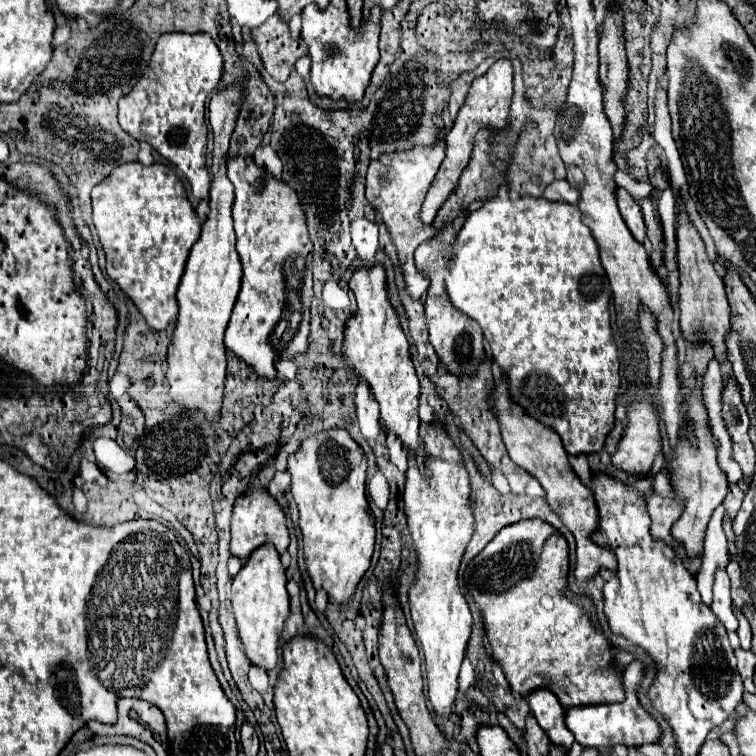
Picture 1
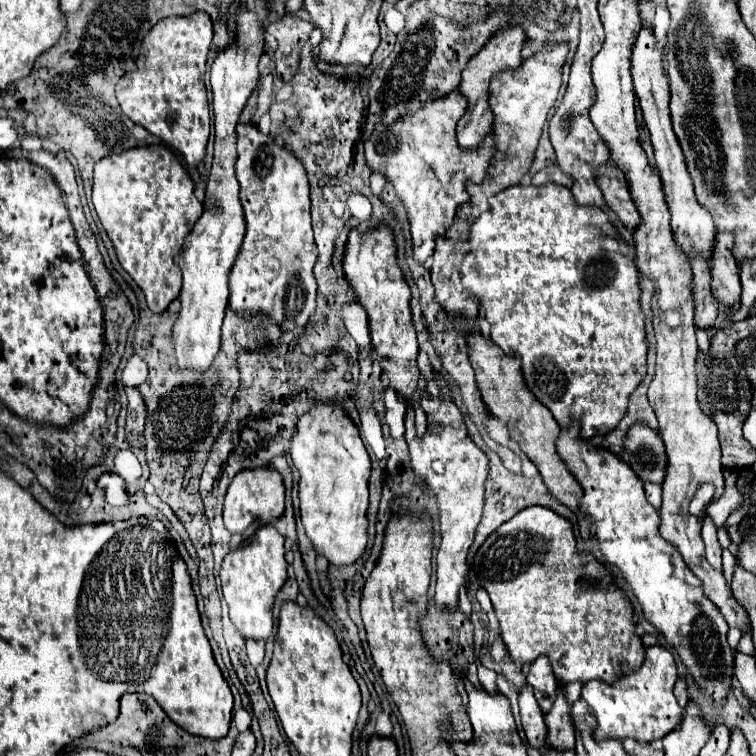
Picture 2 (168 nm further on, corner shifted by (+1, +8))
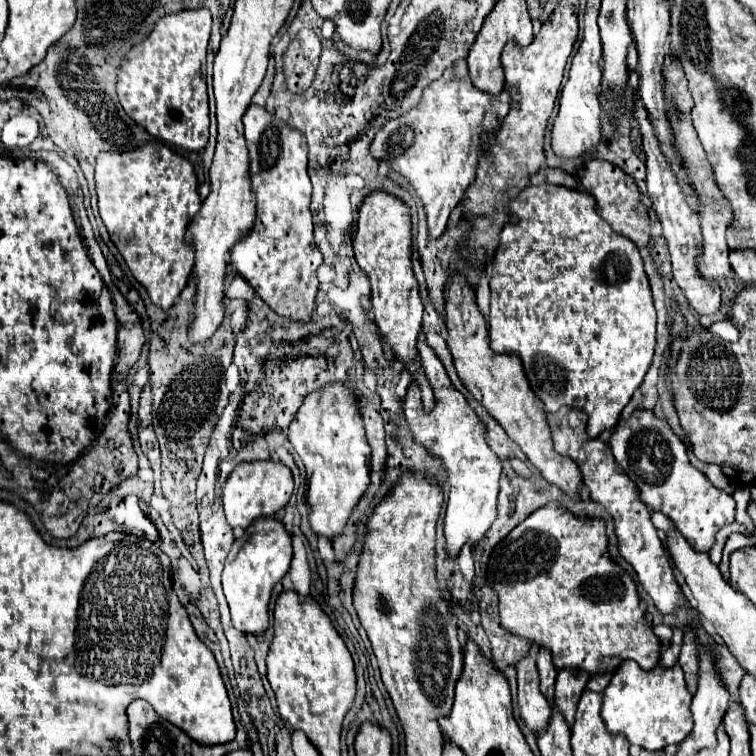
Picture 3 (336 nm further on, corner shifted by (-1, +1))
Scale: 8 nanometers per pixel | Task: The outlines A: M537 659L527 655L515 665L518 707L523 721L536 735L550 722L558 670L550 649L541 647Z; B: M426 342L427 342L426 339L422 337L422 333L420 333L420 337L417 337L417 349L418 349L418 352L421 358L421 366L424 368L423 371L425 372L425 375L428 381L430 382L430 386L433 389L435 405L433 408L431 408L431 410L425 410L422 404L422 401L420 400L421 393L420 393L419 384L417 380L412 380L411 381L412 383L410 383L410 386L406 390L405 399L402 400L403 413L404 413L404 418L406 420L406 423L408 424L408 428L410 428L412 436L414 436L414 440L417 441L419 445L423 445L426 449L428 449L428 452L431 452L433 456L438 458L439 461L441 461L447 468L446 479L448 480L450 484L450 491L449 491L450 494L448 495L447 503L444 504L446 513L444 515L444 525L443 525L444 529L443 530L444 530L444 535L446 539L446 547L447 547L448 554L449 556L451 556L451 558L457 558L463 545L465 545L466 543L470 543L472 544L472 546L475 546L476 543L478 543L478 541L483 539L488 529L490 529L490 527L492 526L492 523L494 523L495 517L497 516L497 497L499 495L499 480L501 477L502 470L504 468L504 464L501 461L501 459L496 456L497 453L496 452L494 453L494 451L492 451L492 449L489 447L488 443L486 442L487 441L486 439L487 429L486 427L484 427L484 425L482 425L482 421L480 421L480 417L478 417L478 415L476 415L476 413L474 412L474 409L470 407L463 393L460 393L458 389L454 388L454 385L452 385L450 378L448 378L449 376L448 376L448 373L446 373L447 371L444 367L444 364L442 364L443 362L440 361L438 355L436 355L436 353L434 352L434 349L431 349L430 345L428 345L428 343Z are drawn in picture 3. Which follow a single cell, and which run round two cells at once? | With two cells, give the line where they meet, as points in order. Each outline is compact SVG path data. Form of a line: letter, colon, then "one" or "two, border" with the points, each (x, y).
A: two, border (535, 661), (539, 679), (538, 688), (552, 703)
B: one

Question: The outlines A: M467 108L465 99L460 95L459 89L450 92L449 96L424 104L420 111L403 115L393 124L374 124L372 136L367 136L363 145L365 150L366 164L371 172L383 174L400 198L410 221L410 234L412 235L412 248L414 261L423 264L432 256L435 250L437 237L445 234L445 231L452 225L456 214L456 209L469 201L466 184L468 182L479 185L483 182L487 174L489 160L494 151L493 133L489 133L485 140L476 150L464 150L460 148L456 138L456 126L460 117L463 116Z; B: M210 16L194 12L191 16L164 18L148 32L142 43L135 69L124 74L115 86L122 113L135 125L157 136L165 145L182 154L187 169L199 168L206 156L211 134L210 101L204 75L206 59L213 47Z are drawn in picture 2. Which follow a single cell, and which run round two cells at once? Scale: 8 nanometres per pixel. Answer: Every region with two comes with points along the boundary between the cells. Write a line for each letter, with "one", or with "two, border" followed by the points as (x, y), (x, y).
A: one
B: one

